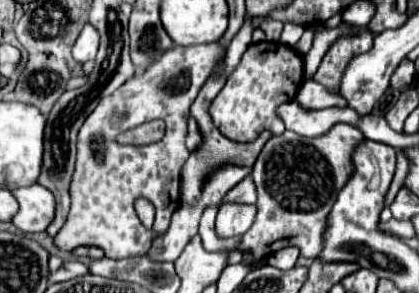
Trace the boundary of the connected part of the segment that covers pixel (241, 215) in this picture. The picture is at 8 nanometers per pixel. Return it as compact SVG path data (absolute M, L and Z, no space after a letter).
M224 202L218 208L216 216L216 232L222 238L244 234L256 218L256 206L252 204L238 204L238 202Z

